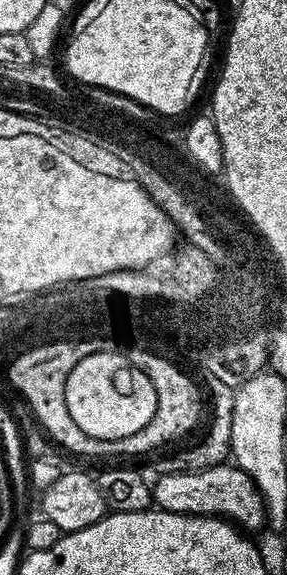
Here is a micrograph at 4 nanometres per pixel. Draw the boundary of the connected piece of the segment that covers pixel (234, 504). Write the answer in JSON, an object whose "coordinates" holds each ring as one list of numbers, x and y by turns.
{"coordinates":[[236,464,207,467,201,471,162,474,152,483,152,505,158,510,176,514,201,514,205,518,223,518,242,531,257,530,266,525,265,505,257,485]]}

